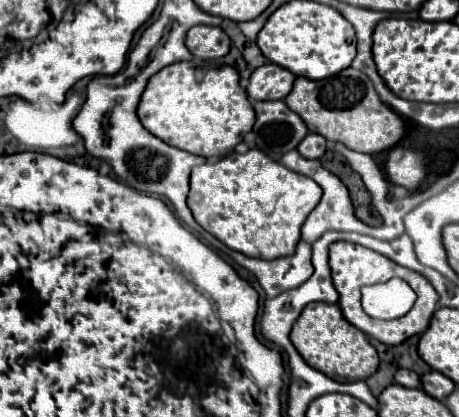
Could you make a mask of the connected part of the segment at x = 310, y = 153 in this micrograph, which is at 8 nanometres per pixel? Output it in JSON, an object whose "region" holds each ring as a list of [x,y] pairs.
{"region":[[[309,133],[297,147],[297,151],[305,157],[305,159],[319,159],[323,157],[323,153],[327,151],[325,147],[325,139],[321,135],[315,135],[315,133]]]}

